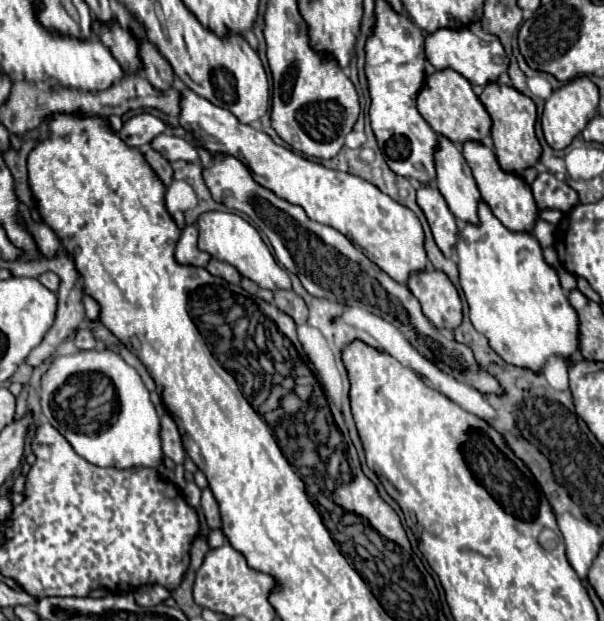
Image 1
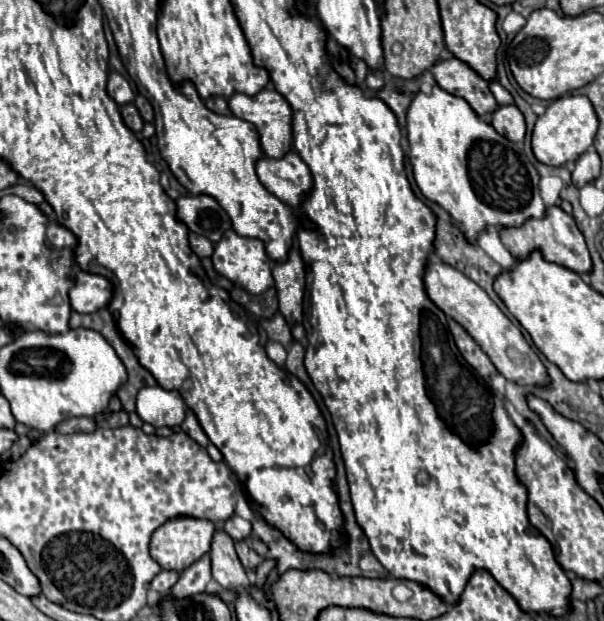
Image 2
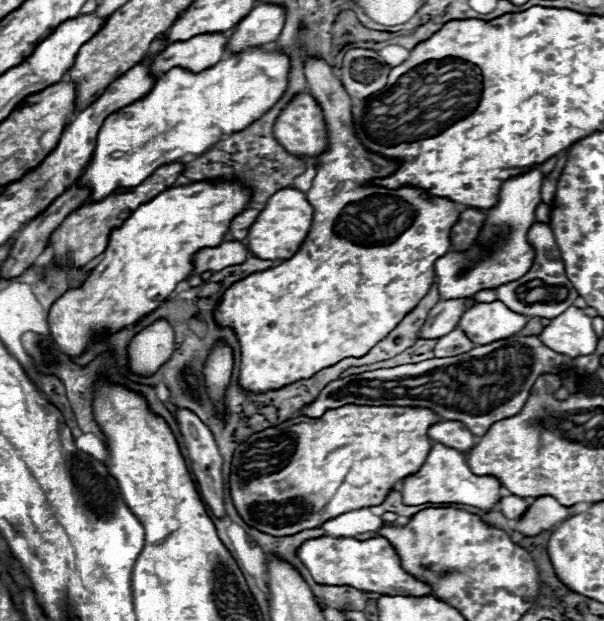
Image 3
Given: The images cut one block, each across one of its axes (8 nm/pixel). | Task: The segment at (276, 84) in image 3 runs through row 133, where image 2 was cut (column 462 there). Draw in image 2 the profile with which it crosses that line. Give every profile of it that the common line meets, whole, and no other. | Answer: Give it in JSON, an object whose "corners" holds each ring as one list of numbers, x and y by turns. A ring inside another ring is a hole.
{"corners":[[438,86,430,94,418,92,408,108,406,116,406,136,410,142,410,164,414,168,414,180,420,192,430,200,440,204,452,220,458,224,462,234,470,244,476,244,480,234,492,226,498,232,504,228,518,228,528,218,544,218,546,206,540,198,538,182,540,176,534,164,526,158,522,146,500,136,492,124,476,116,464,98,452,96]]}

